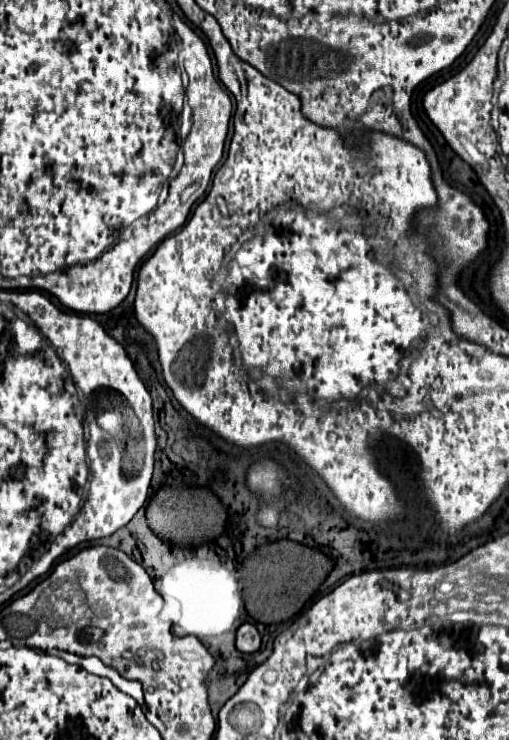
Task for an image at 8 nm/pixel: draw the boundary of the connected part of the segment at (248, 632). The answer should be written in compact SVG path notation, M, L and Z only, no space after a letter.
M243 623L235 635L235 647L241 653L255 653L259 649L259 645L261 645L261 637L259 637L255 625Z

